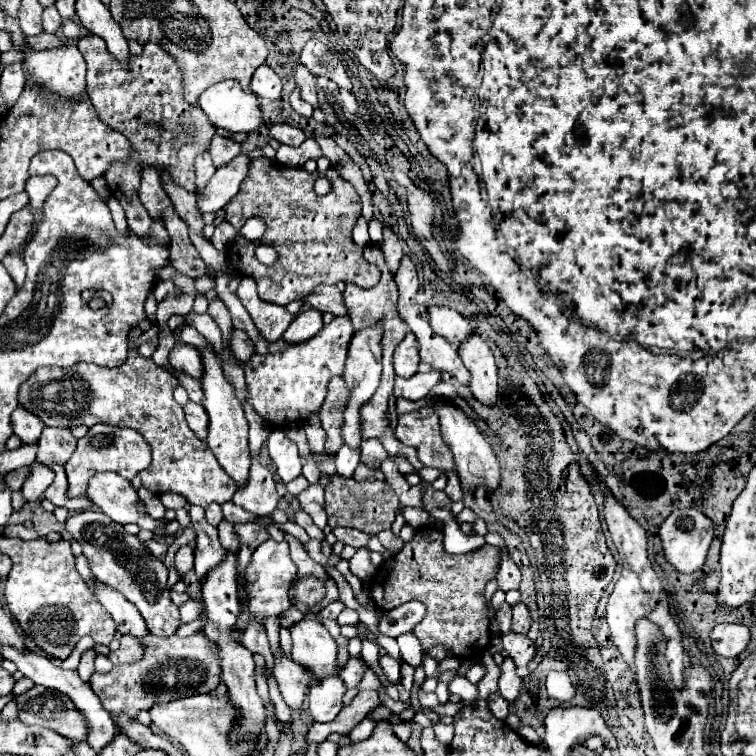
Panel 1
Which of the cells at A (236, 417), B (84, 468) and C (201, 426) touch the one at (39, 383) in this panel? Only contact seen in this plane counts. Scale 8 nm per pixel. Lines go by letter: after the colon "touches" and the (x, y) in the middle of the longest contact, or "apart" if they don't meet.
A: touches (220, 465)
B: touches (138, 432)
C: touches (190, 427)

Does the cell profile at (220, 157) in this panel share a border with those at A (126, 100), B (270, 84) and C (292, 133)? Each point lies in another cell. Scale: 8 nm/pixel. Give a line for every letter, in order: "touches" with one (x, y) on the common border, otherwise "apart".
A: touches (210, 142)
B: apart
C: apart

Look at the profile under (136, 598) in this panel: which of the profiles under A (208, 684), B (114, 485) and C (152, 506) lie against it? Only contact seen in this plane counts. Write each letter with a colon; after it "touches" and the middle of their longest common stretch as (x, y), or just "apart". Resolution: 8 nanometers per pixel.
A: touches (162, 637)
B: touches (108, 517)
C: apart

